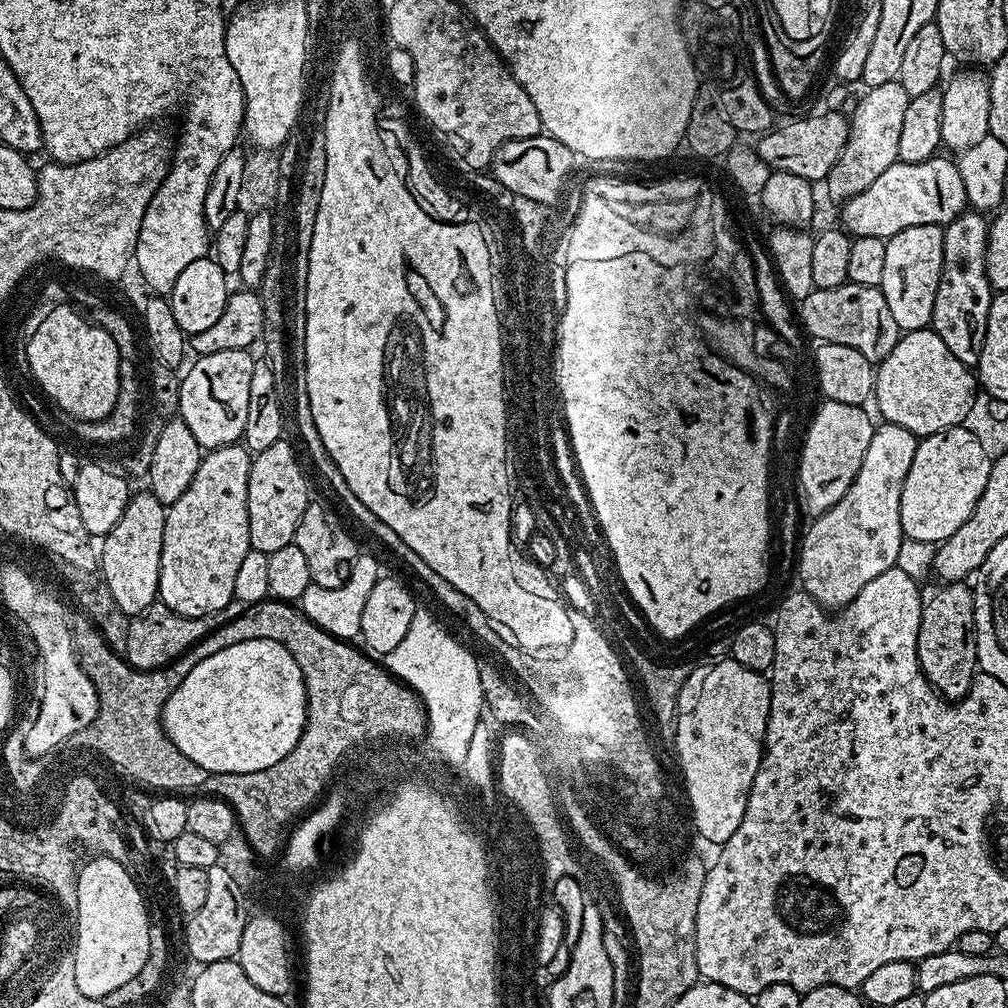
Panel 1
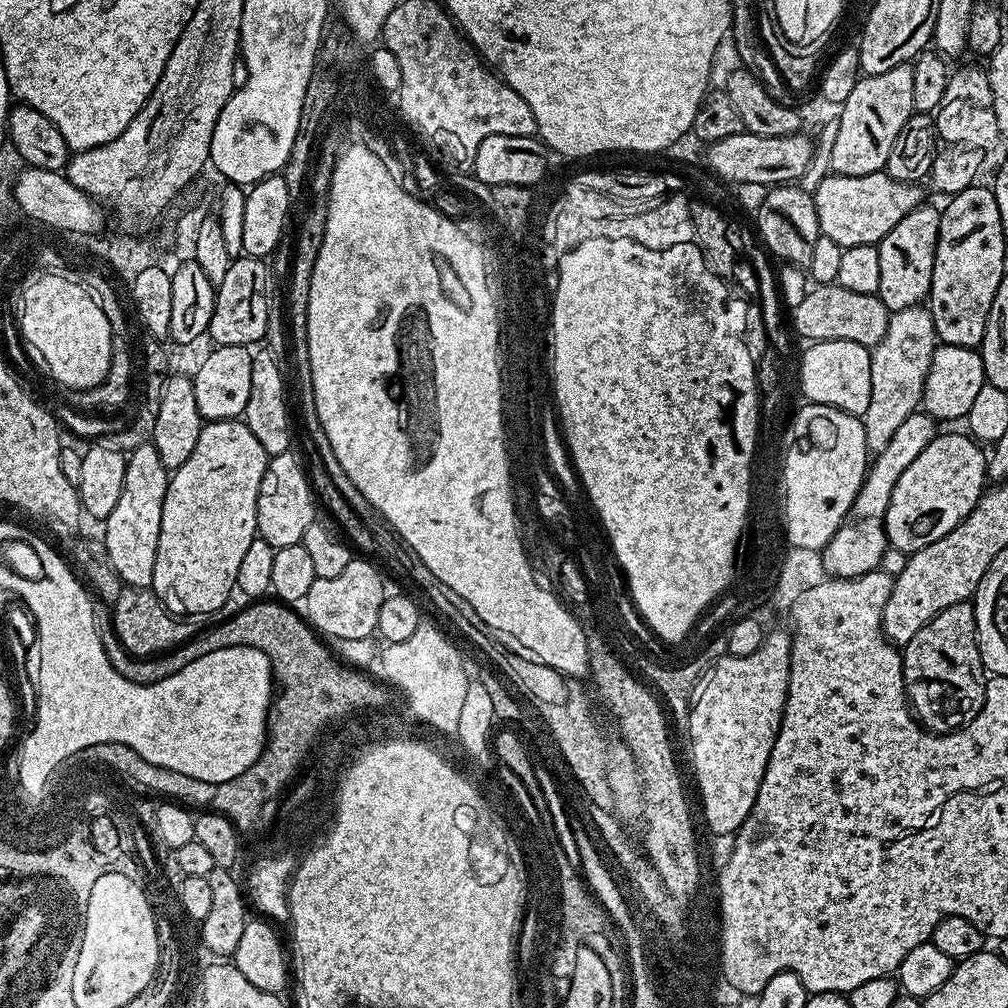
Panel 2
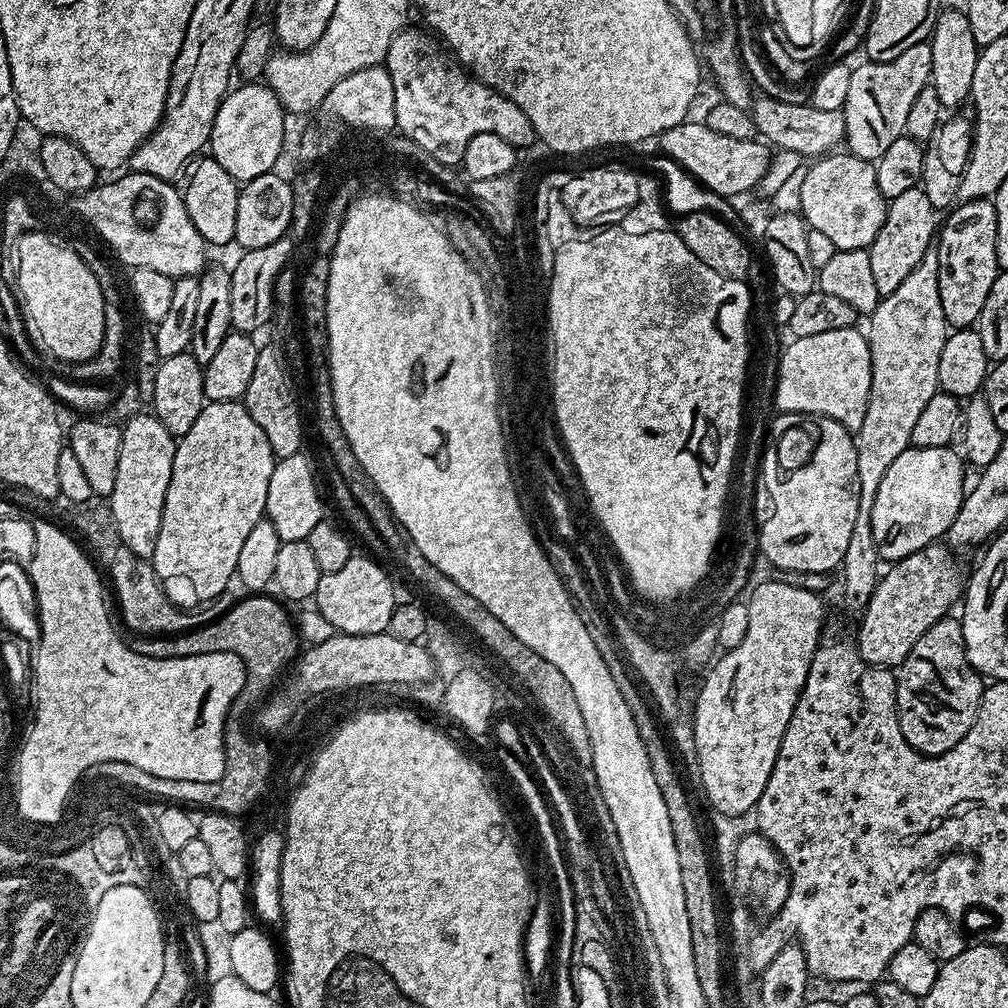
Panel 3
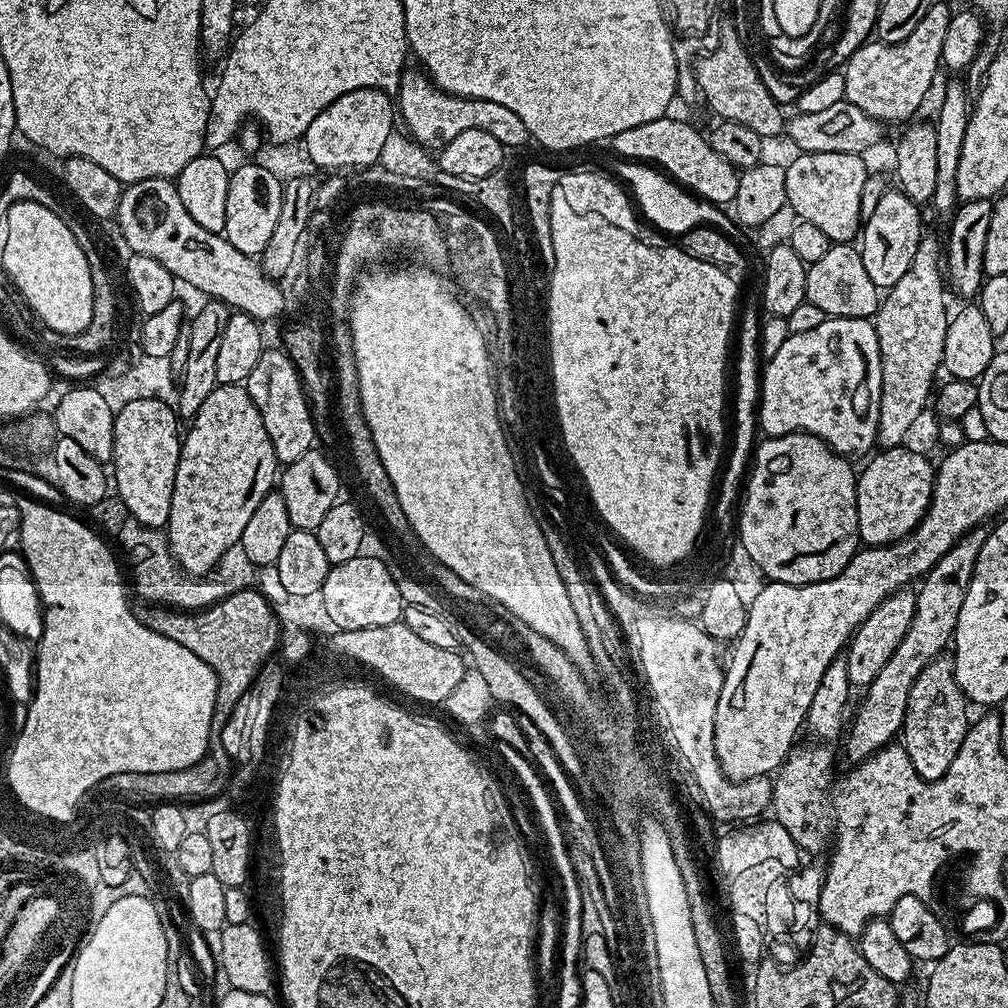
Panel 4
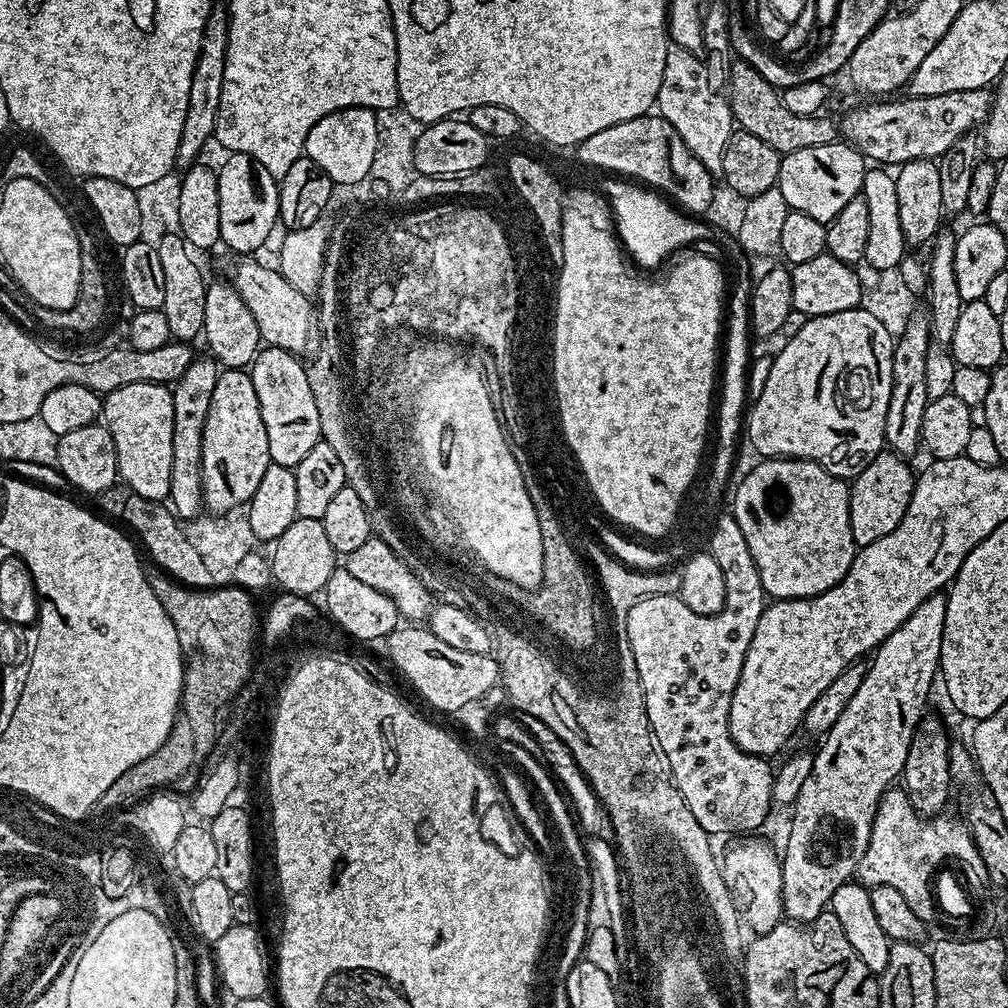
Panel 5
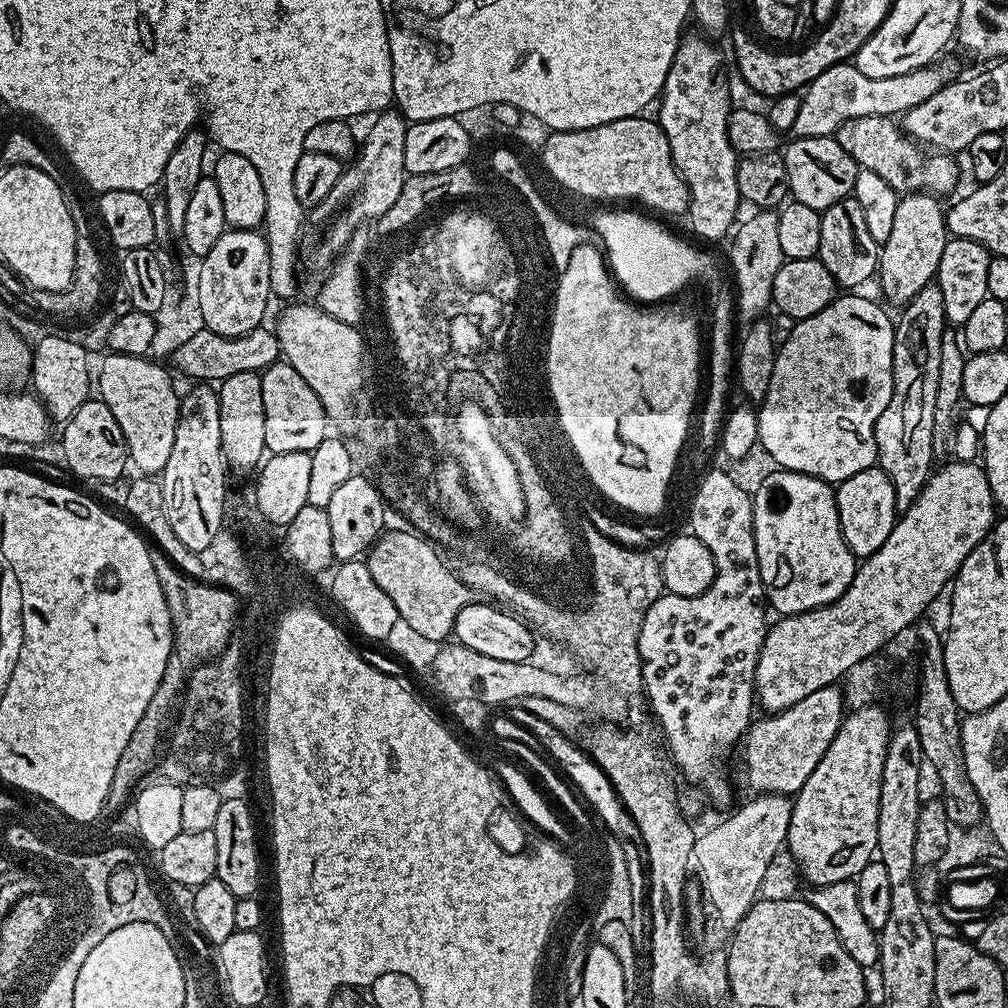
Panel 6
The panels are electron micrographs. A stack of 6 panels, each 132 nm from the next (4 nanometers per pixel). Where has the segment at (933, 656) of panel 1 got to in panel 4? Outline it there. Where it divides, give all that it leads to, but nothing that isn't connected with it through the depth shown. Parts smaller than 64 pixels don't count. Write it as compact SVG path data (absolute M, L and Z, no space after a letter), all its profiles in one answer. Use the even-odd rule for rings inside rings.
M948 654L934 657L918 674L909 691L902 729L906 754L923 780L937 780L946 774L946 770L950 770L950 762L954 762L954 754L958 754L970 727L968 708L970 702L958 686L955 659Z

